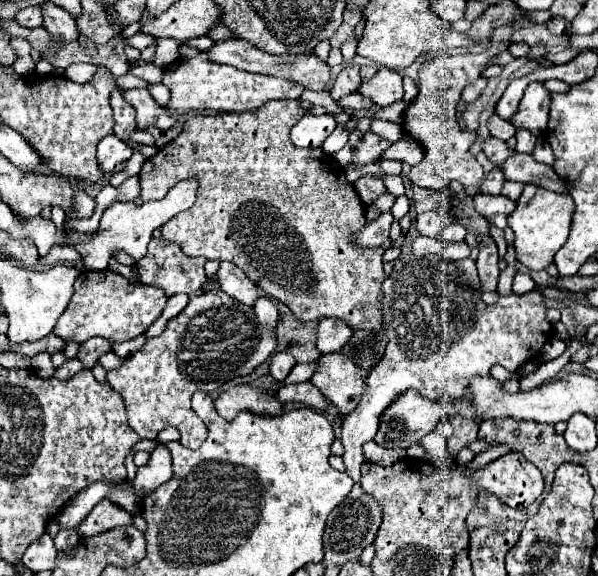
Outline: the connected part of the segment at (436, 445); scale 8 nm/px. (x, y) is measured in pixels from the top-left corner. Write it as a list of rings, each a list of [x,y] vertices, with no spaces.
[[[443,418],[443,420],[439,420],[437,428],[419,442],[421,448],[427,452],[428,462],[434,462],[433,464],[437,464],[437,466],[444,463],[451,466],[452,463],[455,463],[447,450],[447,438],[449,436],[451,436],[451,424]]]

